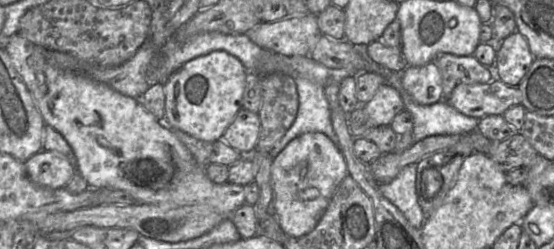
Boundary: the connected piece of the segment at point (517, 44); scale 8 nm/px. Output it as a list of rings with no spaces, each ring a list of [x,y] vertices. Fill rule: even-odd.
[[[513,32],[498,44],[495,65],[499,80],[509,86],[518,86],[534,61],[525,37]]]

